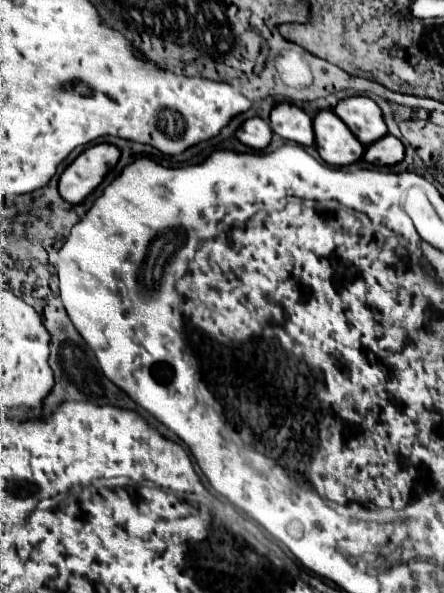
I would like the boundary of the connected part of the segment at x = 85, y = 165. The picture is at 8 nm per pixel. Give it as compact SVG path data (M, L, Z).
M98 143L88 147L82 155L78 155L70 163L70 167L62 171L58 181L60 195L72 205L82 203L84 197L92 189L96 189L102 177L118 163L118 159L120 159L120 151L116 145Z

